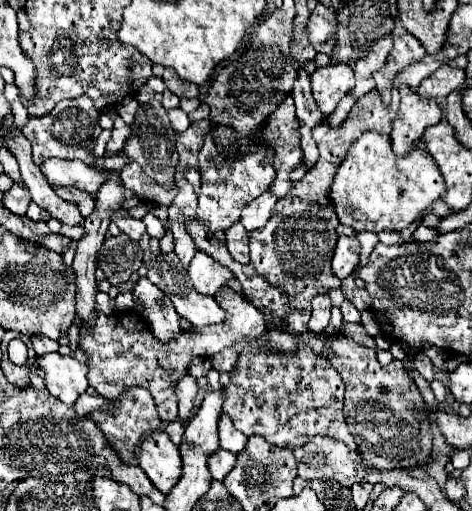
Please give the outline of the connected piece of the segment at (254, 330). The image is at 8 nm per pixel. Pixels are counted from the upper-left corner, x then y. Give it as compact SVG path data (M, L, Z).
M230 287L220 289L214 299L218 305L222 305L228 311L228 321L222 325L208 325L200 329L200 337L188 337L180 335L176 341L170 341L168 345L160 343L152 331L142 323L142 317L134 311L114 315L98 315L96 325L92 331L88 327L82 327L80 347L90 357L90 371L88 381L98 391L98 395L106 399L118 397L126 387L138 385L152 393L156 401L156 409L160 413L162 421L176 421L178 415L178 403L174 395L174 385L180 377L188 373L188 365L194 357L212 357L212 355L230 347L234 341L242 337L260 337L266 331L266 319L264 313L258 311L252 303L248 303L242 295L232 291Z

